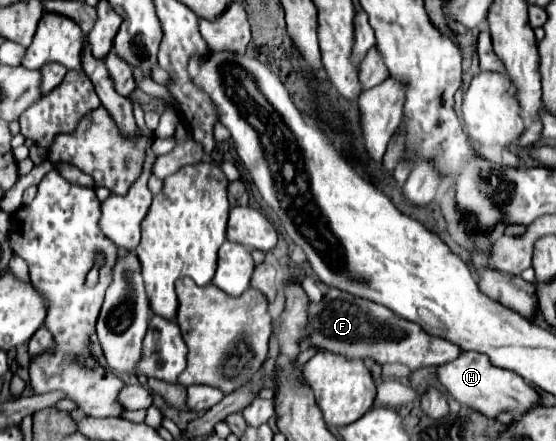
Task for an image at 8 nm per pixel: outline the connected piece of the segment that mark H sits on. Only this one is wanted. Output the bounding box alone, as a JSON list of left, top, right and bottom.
[436,352,538,418]

